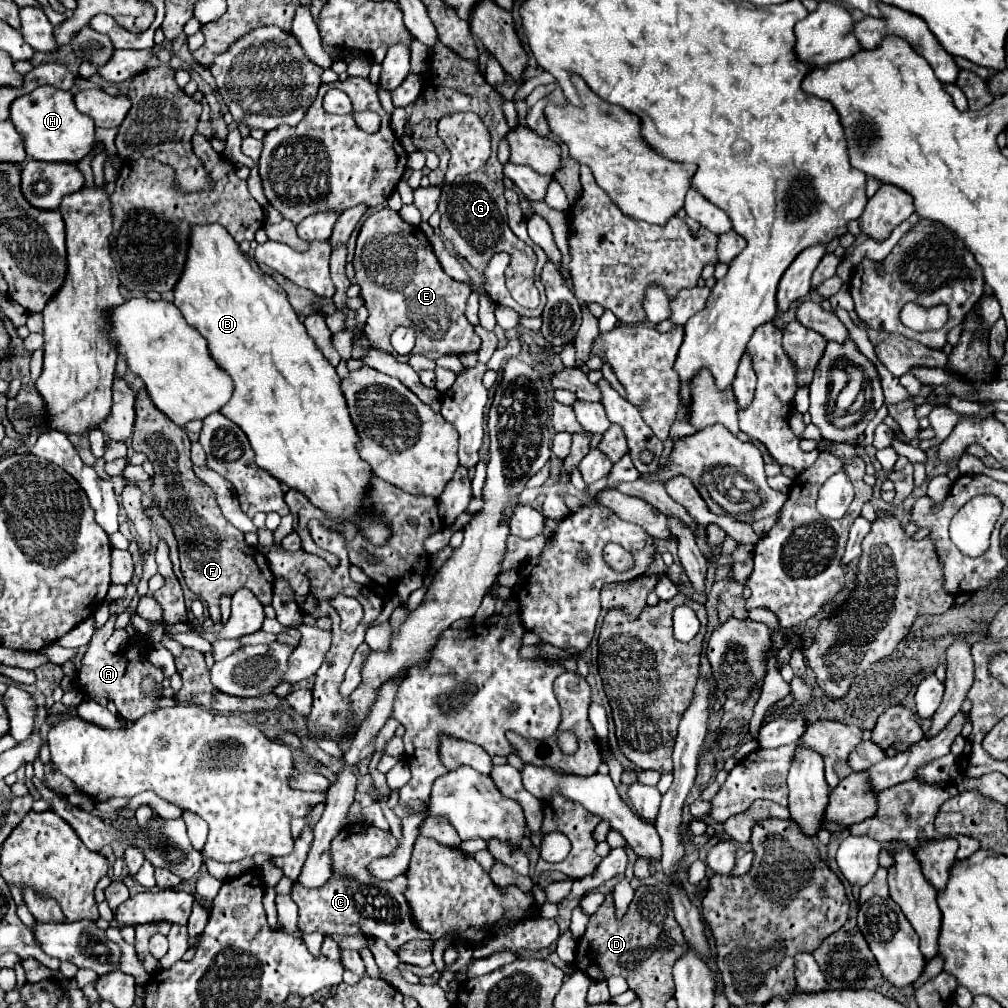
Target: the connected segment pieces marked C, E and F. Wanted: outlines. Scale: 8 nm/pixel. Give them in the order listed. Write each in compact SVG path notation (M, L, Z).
M368 822L344 826L332 842L334 876L316 890L292 888L292 900L298 906L298 928L302 932L322 934L362 934L382 938L390 948L398 948L408 940L426 940L426 932L418 930L410 918L410 906L404 900L406 876L400 874L390 882L378 882L366 870L368 862L390 854L398 846L396 838Z
M386 206L364 220L358 234L354 270L356 284L360 286L370 312L364 334L374 348L390 354L390 334L398 326L416 330L416 346L412 354L424 354L430 360L446 354L468 354L480 348L480 338L464 316L470 286L444 274L426 234L422 234L420 226L404 222L398 212Z
M140 388L136 392L136 424L134 424L134 434L132 434L132 446L136 452L144 452L148 460L154 466L154 478L152 478L152 502L162 510L162 516L172 524L174 536L178 540L178 550L180 550L180 564L182 564L182 574L186 578L186 586L196 594L200 600L206 602L206 608L216 624L220 624L220 598L222 596L232 596L240 588L250 588L256 598L268 606L272 602L272 588L274 588L274 574L266 562L266 556L260 554L258 548L252 548L244 542L244 532L234 528L226 518L222 518L222 512L214 500L214 492L196 478L192 470L192 460L190 460L190 438L188 434L180 428L174 426L152 402L146 392L146 388Z

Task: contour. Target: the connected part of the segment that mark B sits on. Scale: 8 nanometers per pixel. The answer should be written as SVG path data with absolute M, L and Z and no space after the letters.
M220 224L194 226L186 270L174 288L174 304L180 308L186 322L208 340L210 354L214 354L214 360L234 380L234 394L220 412L244 430L254 450L256 464L290 490L304 494L316 508L324 510L330 520L348 520L374 546L384 546L392 532L384 520L380 522L380 518L366 508L372 466L364 462L356 450L358 434L348 414L340 378L308 336L276 280L264 274L256 260L244 256L234 238Z

